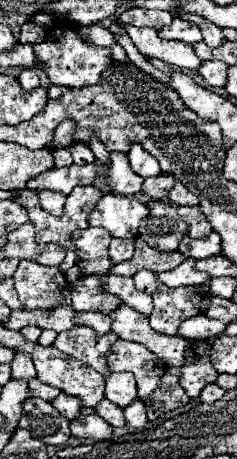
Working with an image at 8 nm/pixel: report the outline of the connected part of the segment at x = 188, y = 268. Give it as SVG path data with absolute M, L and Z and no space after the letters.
M187 258L183 264L179 264L177 268L169 270L169 272L161 272L157 274L161 282L165 282L167 286L201 286L209 280L209 276L205 276L205 272L197 272L193 268L195 260Z

